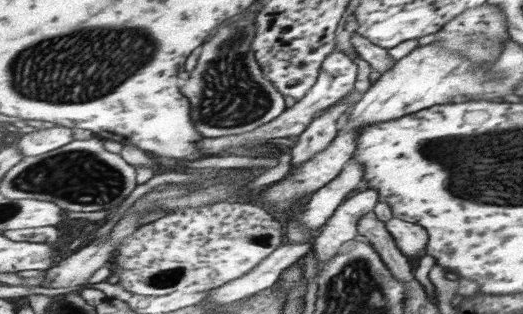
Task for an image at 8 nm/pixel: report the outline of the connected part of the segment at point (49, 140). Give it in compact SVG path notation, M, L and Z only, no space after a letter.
M59 125L47 130L32 131L20 138L17 146L24 157L29 157L62 148L73 141L73 130Z

